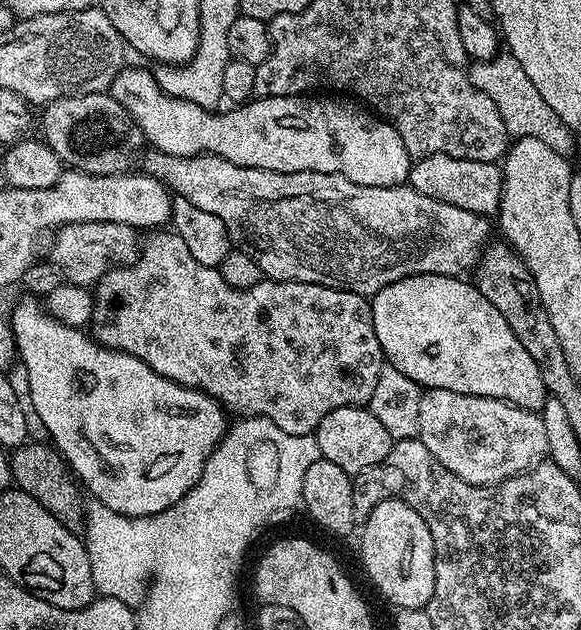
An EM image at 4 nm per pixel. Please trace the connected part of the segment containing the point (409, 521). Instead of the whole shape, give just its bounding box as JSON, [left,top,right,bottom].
[360,500,436,609]

